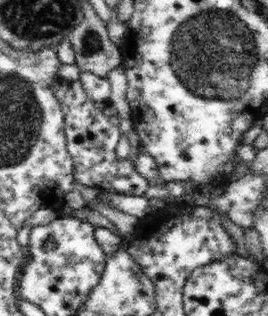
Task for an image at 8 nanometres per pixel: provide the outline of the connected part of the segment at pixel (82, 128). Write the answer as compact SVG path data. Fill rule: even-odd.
M80 80L68 81L68 87L61 101L61 110L65 115L64 130L67 150L73 162L73 175L78 183L86 187L96 187L108 192L143 196L151 187L150 181L142 172L138 172L130 157L120 159L116 154L116 145L120 139L119 118L115 109L101 107L94 103L84 91ZM98 145L103 145L103 150Z

